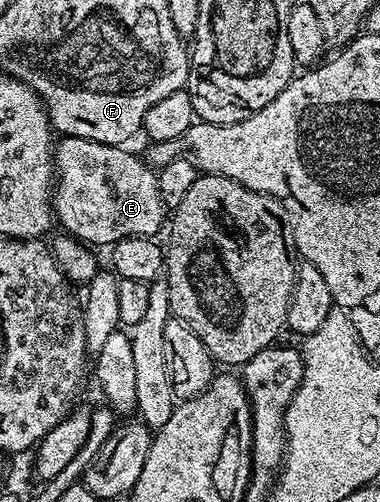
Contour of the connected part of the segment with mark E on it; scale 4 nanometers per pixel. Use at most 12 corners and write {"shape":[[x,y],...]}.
{"shape":[[55,144],[55,222],[85,245],[159,236],[157,172],[128,149]]}

